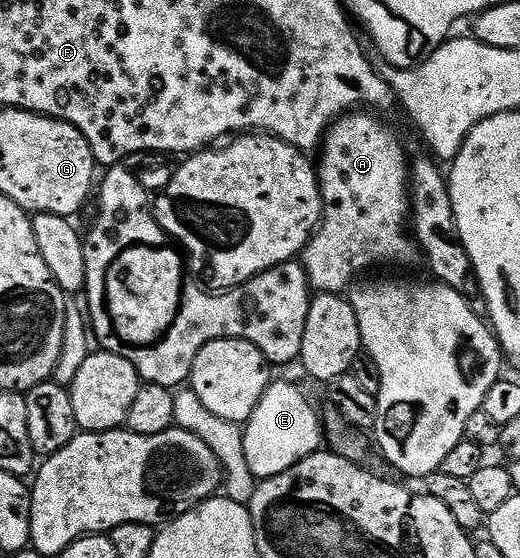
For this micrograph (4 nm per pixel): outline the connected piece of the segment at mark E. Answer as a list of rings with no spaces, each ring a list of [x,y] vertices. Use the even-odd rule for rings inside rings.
[[[278,380],[267,385],[261,402],[257,402],[257,410],[253,410],[243,428],[245,462],[249,462],[249,470],[256,481],[268,480],[289,470],[297,462],[320,451],[325,444],[325,424],[321,412],[319,416],[310,398],[297,385]]]

